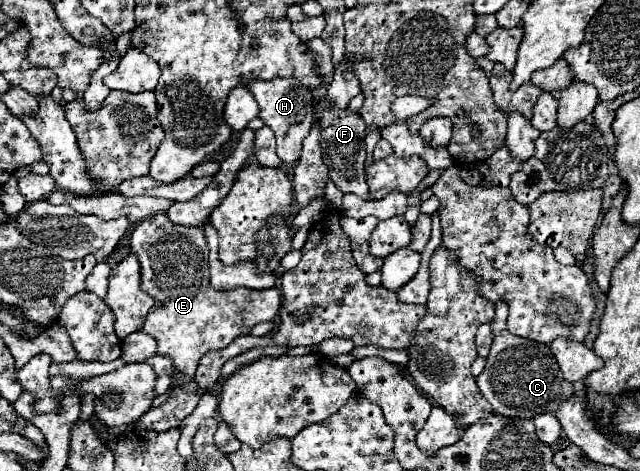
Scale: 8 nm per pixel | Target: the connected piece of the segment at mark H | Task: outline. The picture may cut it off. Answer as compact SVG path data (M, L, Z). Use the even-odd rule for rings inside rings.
M273 78L273 80L251 80L247 90L259 104L259 118L269 126L277 138L277 154L285 164L295 164L301 154L301 142L309 134L313 124L313 98L301 82L295 78Z

